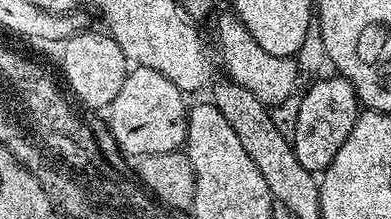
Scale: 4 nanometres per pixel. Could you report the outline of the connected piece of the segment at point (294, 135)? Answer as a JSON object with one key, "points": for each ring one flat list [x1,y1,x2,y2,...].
{"points":[[325,75,312,83,316,84,309,86,308,93,296,108,296,121,292,124,292,132,290,128,290,139,298,162,302,162,302,166,313,174,323,174,330,162,334,162,338,150,342,150,342,142,350,138,350,130,354,130,362,105,354,86,342,75]]}

